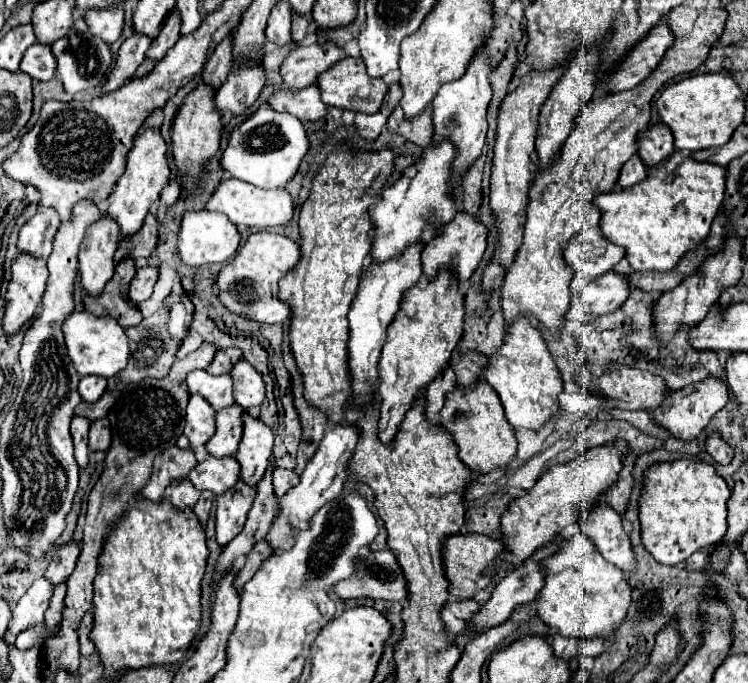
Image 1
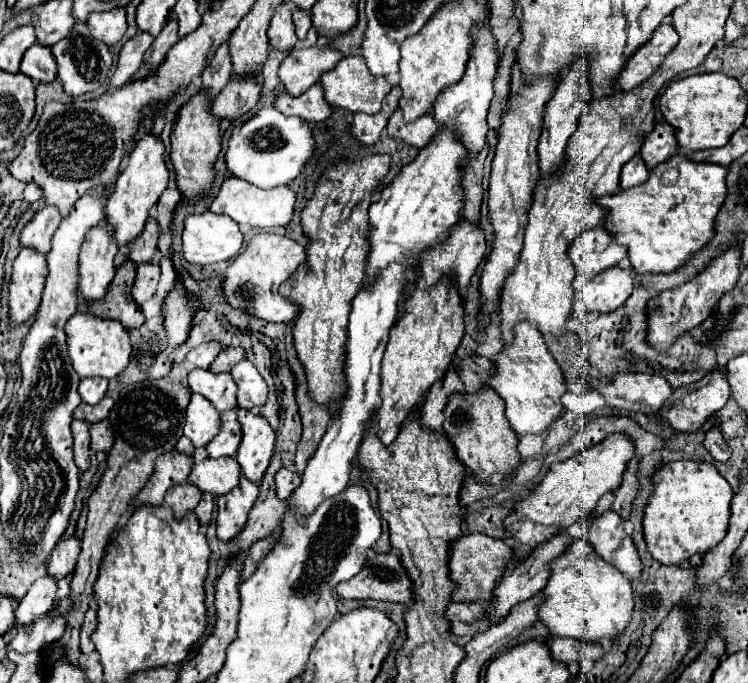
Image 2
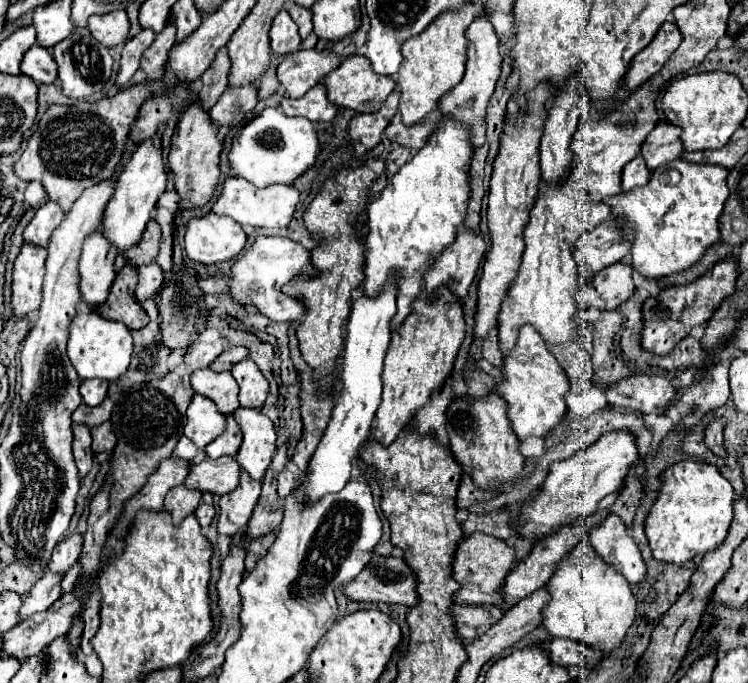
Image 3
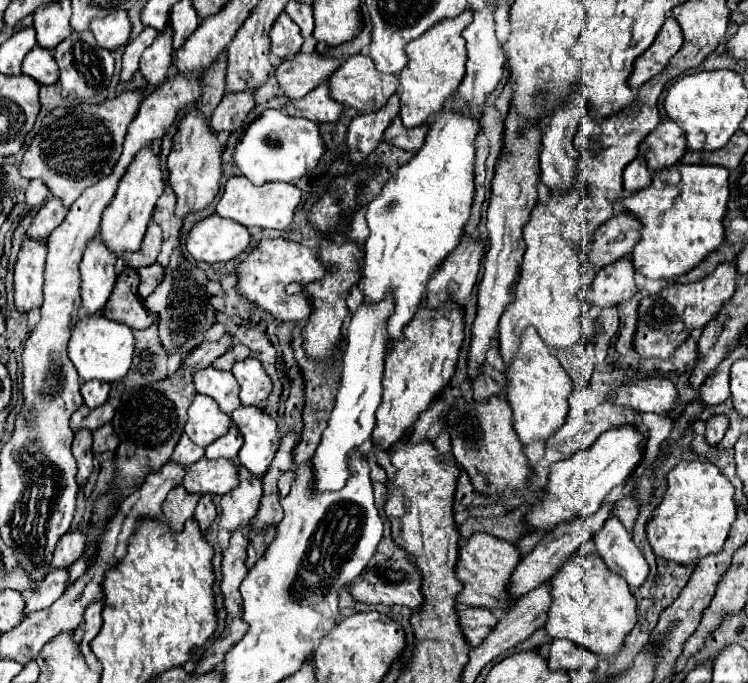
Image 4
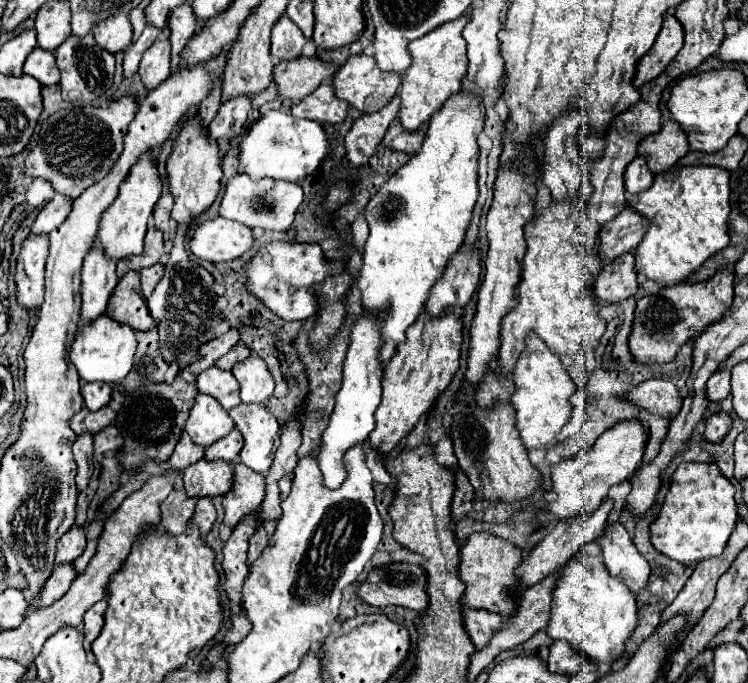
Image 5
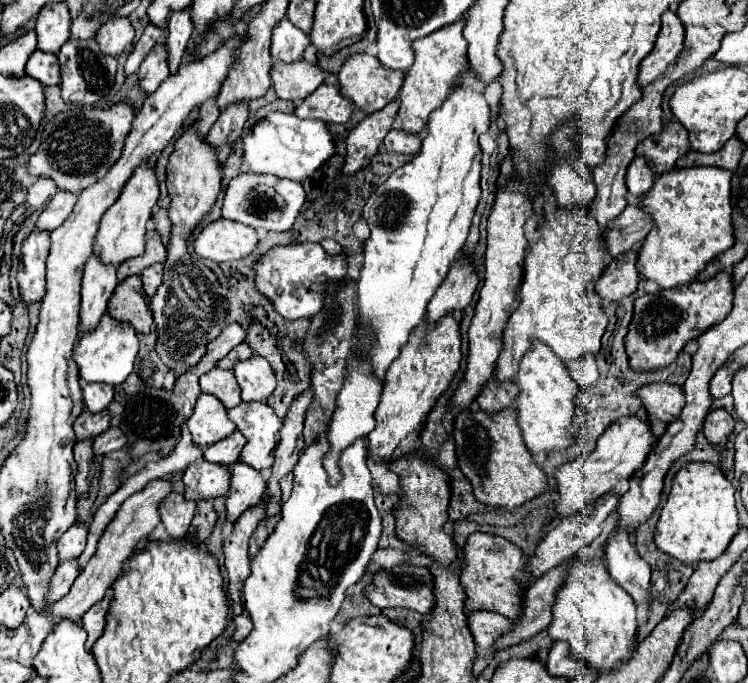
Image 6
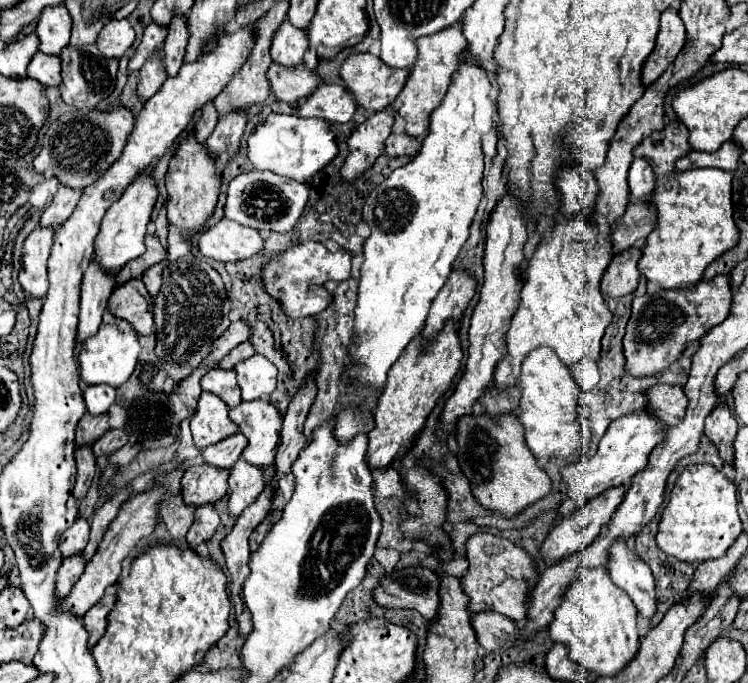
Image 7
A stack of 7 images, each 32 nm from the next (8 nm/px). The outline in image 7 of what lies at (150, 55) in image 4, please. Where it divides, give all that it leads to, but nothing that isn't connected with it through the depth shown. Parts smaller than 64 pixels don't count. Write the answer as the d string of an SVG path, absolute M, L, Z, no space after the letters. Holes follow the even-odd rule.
M160 56L150 58L138 72L138 80L140 80L138 90L136 90L138 92L138 100L142 104L146 100L150 100L150 96L154 96L160 90L160 86L164 84L166 78L168 76L166 76L166 70L162 68L162 58Z

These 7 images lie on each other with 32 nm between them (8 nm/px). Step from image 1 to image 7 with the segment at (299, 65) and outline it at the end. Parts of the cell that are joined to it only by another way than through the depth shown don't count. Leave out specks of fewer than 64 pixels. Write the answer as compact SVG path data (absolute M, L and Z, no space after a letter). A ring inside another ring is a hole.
M272 62L266 76L274 98L286 104L298 104L298 100L302 100L304 94L316 90L316 86L320 84L320 78L306 70L304 64L294 72L286 72L286 68L278 68L278 64Z

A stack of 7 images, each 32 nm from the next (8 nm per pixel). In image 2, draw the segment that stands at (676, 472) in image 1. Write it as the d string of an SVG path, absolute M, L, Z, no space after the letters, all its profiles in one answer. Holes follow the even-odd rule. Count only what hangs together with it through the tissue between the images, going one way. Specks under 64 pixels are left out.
M680 460L660 468L654 476L654 492L642 520L650 554L662 564L680 566L694 554L702 556L716 548L728 532L732 496L732 486L712 464Z

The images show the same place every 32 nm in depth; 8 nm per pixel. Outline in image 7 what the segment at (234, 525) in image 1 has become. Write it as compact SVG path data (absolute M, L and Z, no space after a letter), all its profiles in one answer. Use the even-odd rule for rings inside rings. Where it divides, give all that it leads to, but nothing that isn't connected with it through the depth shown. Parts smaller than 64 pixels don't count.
M240 458L234 468L230 470L230 512L232 516L240 516L262 492L264 488L264 474L258 466Z

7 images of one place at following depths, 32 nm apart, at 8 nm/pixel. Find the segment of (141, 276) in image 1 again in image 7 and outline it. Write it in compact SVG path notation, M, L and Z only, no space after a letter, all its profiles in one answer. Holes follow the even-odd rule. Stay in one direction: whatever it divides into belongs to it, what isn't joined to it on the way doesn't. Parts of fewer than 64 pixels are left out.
M154 264L152 268L148 268L142 276L142 282L146 284L146 288L152 296L158 296L158 290L162 284L162 264Z

